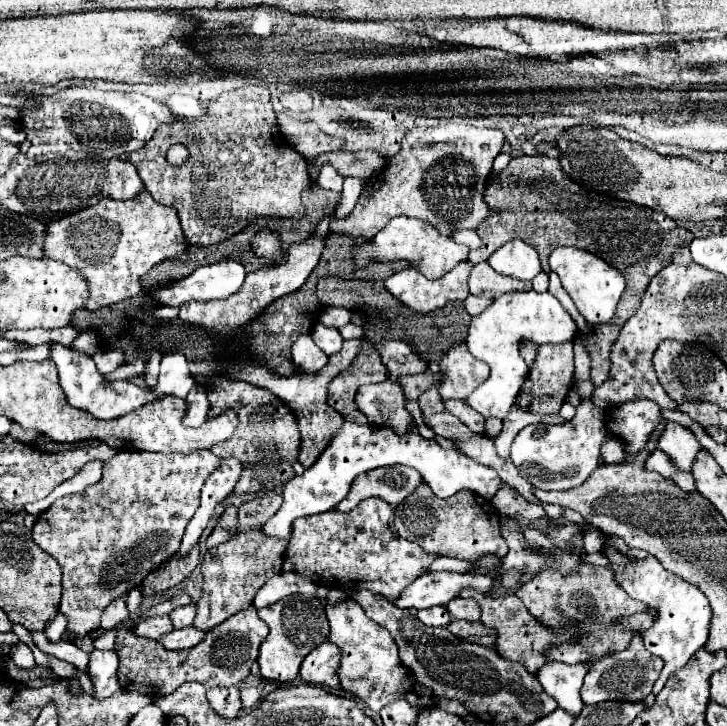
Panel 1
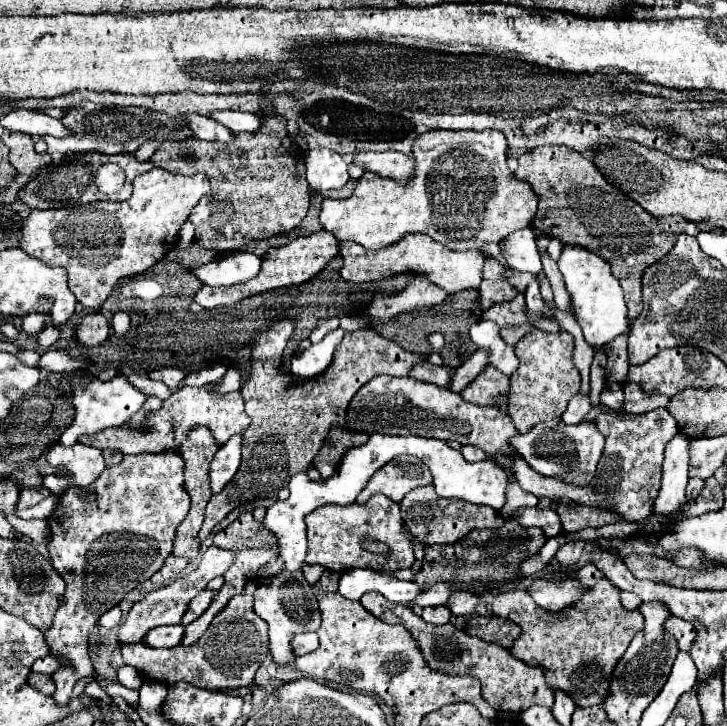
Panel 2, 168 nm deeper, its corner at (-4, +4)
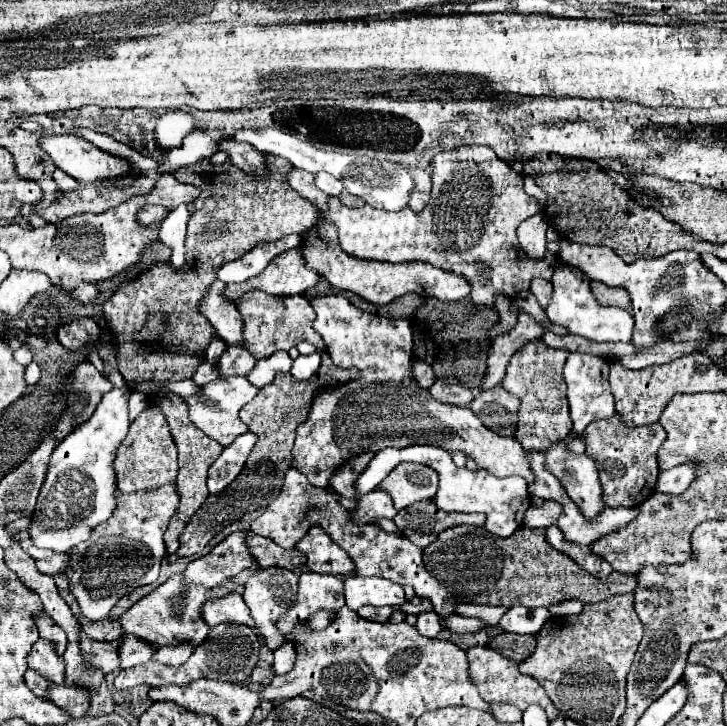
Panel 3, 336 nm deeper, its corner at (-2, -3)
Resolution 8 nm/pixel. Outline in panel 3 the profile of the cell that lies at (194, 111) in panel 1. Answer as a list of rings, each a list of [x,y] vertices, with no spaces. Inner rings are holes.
[[[263,128],[263,130],[239,130],[235,134],[237,142],[249,142],[251,146],[255,146],[259,152],[267,152],[273,156],[281,156],[287,158],[295,168],[307,170],[307,172],[327,172],[331,176],[335,176],[337,180],[341,180],[345,184],[345,188],[363,198],[369,206],[377,208],[377,210],[401,210],[409,206],[409,192],[413,190],[413,180],[411,176],[397,164],[391,160],[373,160],[373,158],[361,158],[359,153],[354,150],[344,152],[322,151],[309,142],[301,142],[291,134],[279,132],[275,128]]]

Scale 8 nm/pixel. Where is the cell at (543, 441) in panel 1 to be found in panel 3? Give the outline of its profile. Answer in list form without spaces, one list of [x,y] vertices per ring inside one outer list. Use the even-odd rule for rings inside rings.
[[[563,442],[553,444],[545,452],[545,458],[549,472],[559,478],[567,496],[577,504],[581,514],[589,520],[597,518],[597,514],[605,510],[605,502],[601,498],[603,490],[599,484],[595,460],[585,454],[569,454]]]

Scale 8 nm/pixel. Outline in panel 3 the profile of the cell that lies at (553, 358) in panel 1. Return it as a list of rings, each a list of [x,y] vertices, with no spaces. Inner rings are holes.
[[[531,340],[513,354],[507,366],[507,376],[503,378],[501,386],[521,400],[515,438],[525,450],[545,452],[551,444],[561,442],[571,434],[573,422],[569,418],[569,404],[565,396],[567,386],[563,380],[563,364],[567,354],[569,352],[565,350],[553,350],[545,346],[541,340]]]

